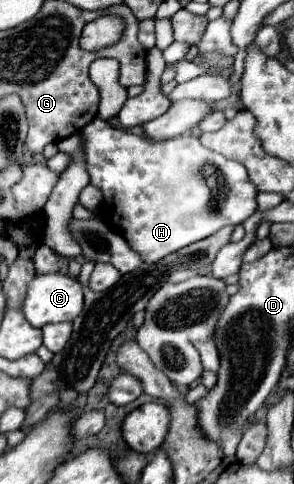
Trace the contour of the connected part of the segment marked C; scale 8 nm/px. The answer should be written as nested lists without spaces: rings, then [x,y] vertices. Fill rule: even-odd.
[[[48,272],[48,274],[36,274],[28,282],[26,298],[22,302],[22,312],[34,328],[42,328],[44,324],[50,322],[72,322],[80,314],[82,304],[84,304],[84,296],[78,280],[58,272]]]

